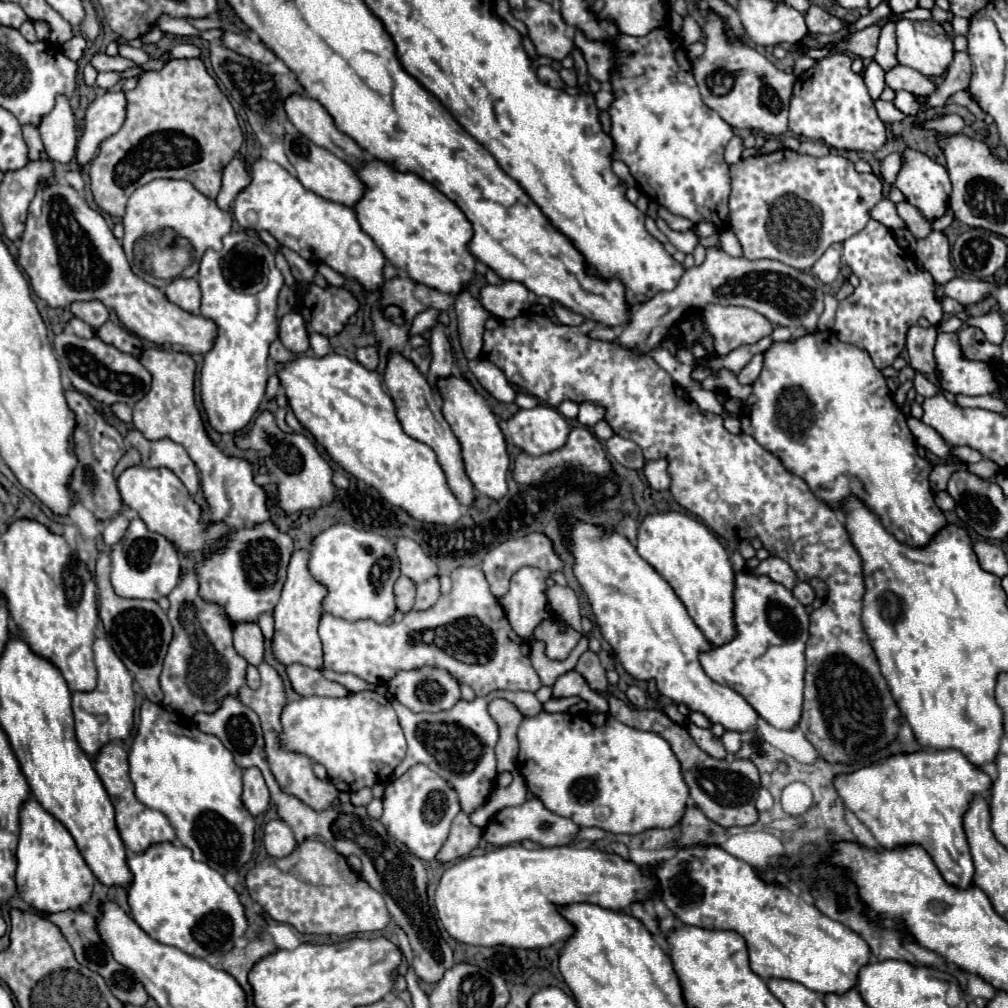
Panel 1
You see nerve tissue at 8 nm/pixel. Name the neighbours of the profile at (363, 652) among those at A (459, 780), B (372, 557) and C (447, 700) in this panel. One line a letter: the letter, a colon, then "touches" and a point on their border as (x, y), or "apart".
A: touches (504, 689)
B: touches (355, 620)
C: touches (422, 666)

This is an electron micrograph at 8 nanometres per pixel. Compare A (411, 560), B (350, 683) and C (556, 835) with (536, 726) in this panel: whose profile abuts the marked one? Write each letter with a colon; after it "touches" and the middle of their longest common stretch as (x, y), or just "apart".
A: apart
B: apart
C: touches (557, 814)

